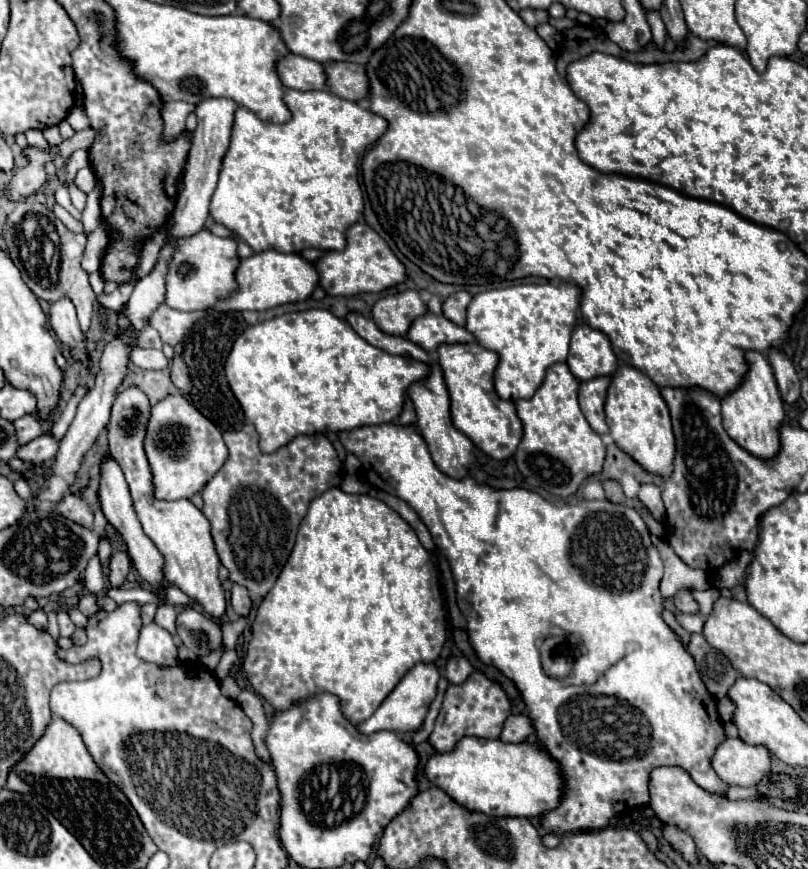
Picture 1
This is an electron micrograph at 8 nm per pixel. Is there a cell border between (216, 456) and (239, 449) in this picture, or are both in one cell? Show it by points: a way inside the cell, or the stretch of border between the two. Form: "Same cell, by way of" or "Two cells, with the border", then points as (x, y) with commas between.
Two cells, with the border (201, 493), (204, 486), (220, 471), (220, 468), (228, 459), (229, 450), (224, 442), (223, 433)

